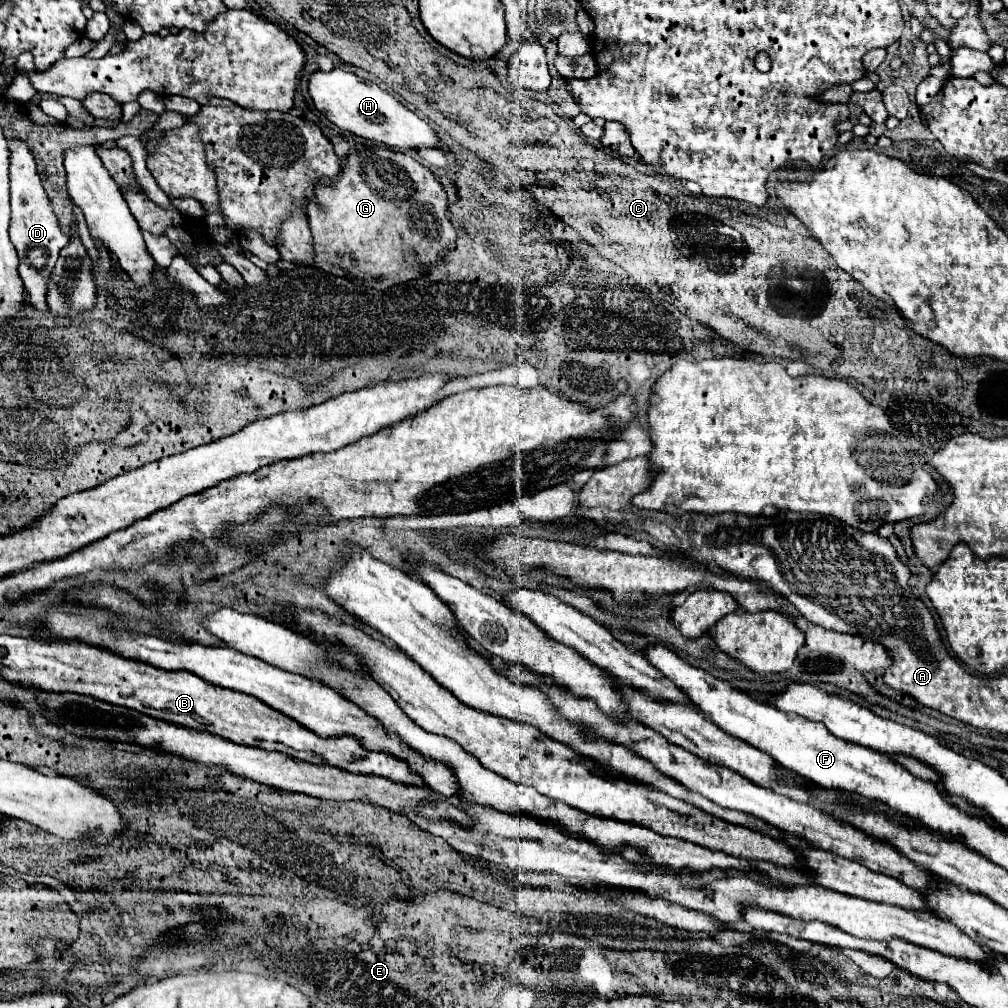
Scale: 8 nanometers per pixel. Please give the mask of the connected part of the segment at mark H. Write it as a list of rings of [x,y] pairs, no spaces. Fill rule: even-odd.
[[[332,68],[330,72],[314,72],[308,78],[308,92],[314,106],[340,130],[352,132],[356,136],[382,142],[390,148],[436,148],[438,138],[434,130],[416,116],[416,112],[402,106],[392,94],[382,90],[378,84],[370,80],[362,80],[352,72],[342,68]]]

